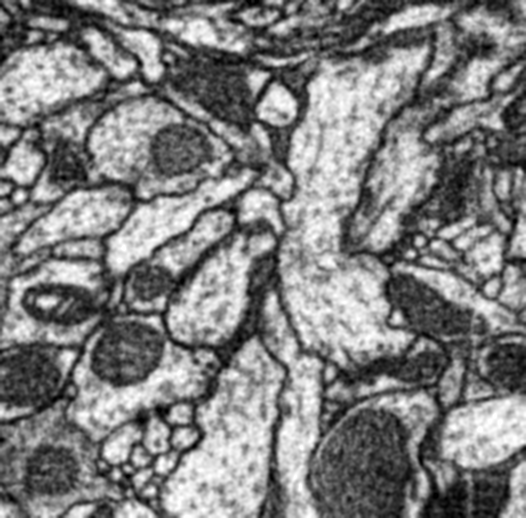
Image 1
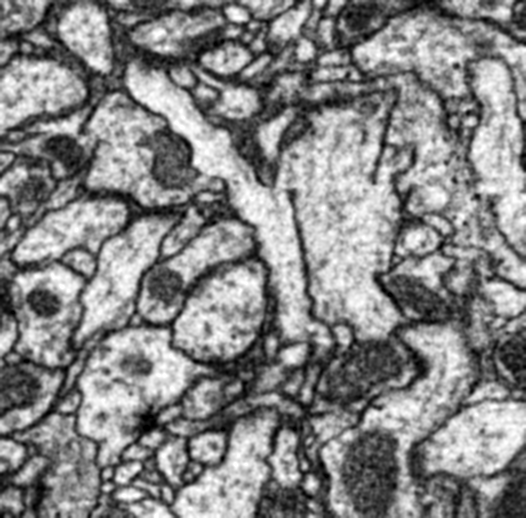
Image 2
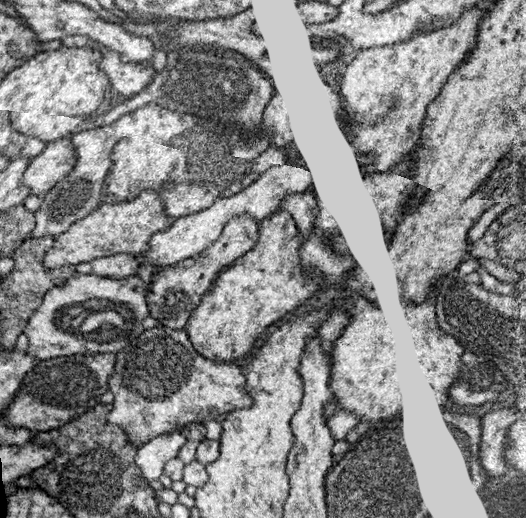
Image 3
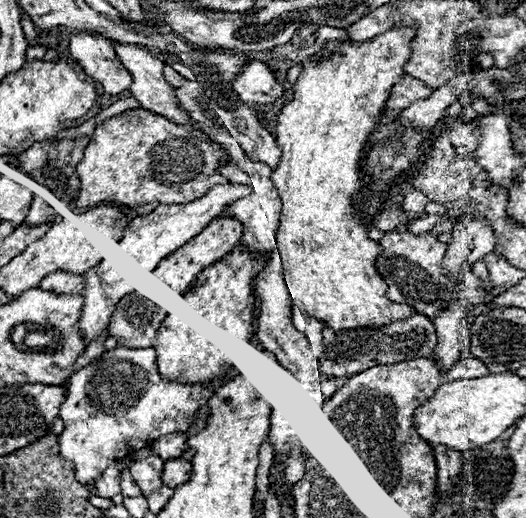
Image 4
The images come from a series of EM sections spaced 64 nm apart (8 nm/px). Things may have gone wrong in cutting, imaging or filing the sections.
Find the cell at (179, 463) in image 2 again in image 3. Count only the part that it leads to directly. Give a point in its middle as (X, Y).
(187, 455)

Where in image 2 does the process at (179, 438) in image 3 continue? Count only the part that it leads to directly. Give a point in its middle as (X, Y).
(123, 474)

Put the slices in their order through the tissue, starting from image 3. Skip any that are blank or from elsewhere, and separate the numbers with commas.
3, 1, 4, 2

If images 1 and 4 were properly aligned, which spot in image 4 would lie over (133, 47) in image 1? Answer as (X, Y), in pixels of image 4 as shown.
(127, 63)

